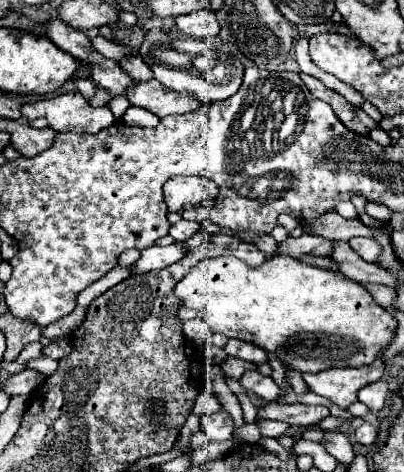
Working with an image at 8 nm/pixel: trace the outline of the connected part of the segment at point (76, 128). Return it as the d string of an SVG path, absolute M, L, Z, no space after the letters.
M69 91L53 99L21 105L21 117L35 121L45 117L55 131L73 133L97 133L115 123L115 115L109 107L91 107L79 91Z

